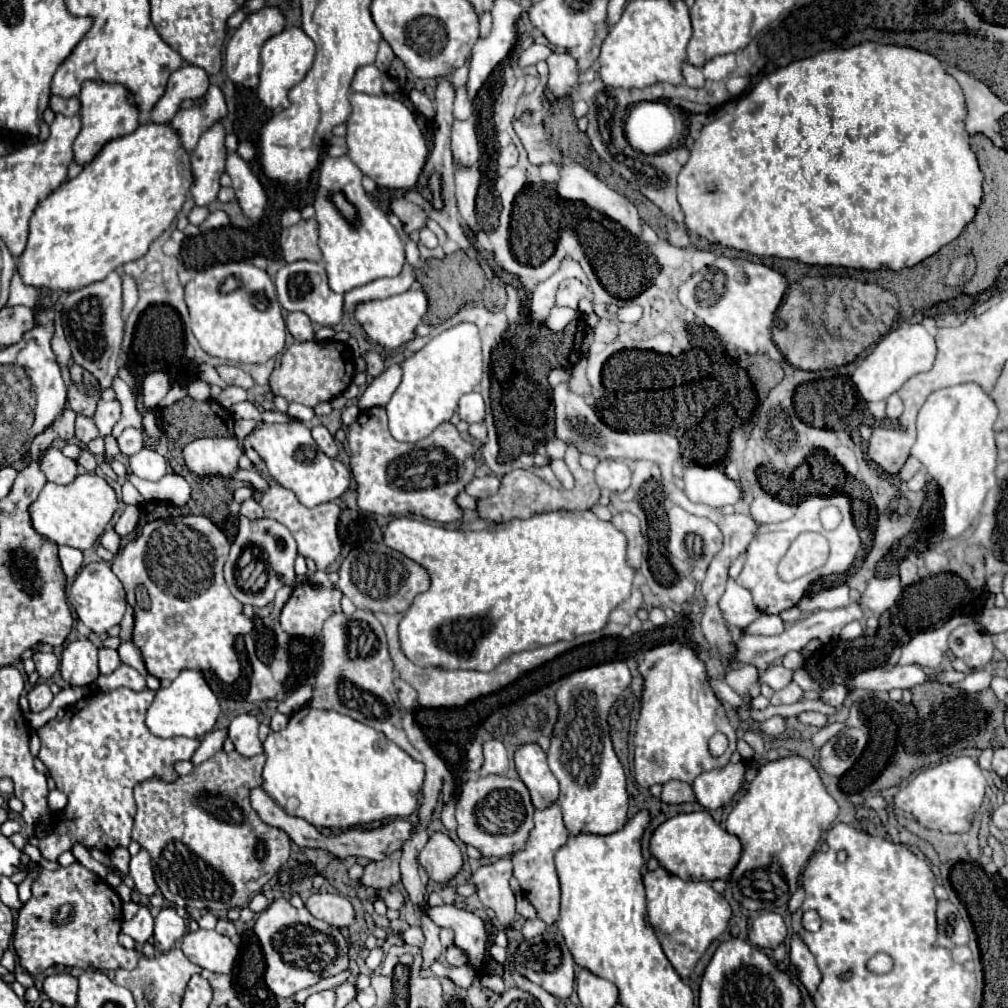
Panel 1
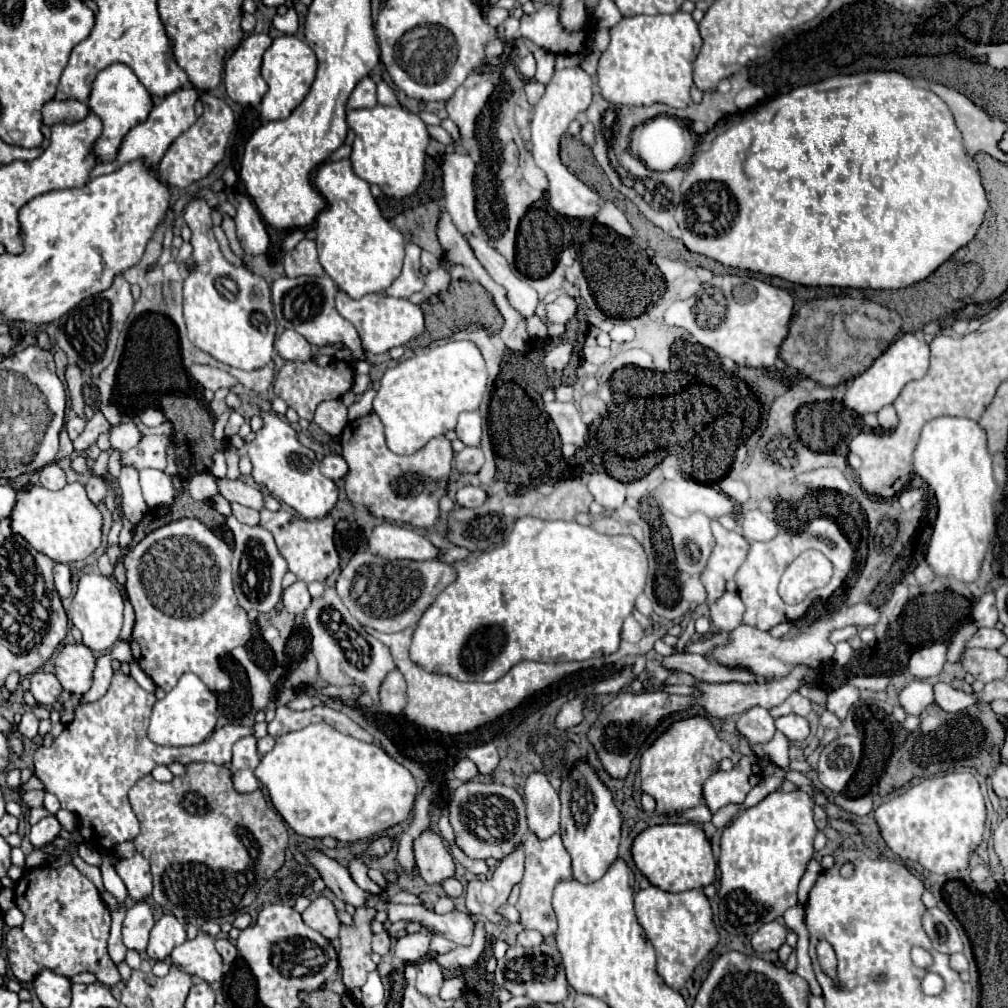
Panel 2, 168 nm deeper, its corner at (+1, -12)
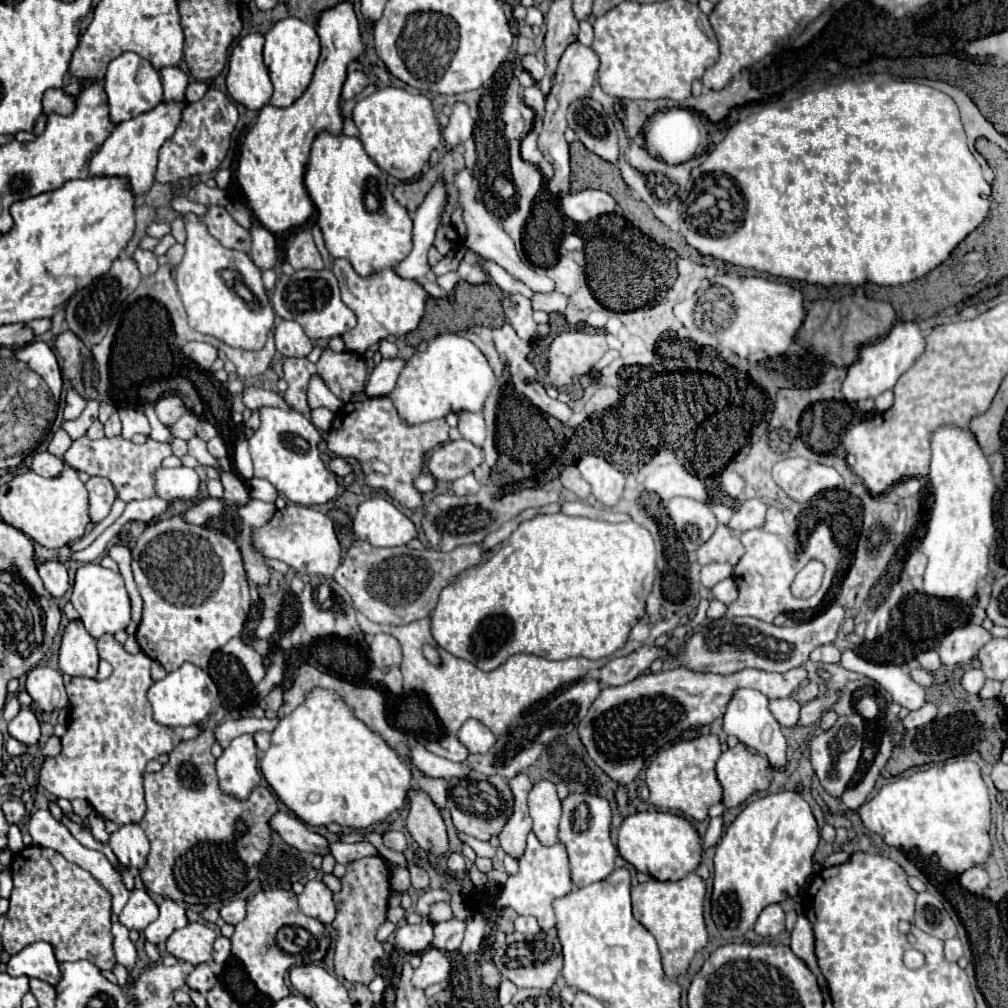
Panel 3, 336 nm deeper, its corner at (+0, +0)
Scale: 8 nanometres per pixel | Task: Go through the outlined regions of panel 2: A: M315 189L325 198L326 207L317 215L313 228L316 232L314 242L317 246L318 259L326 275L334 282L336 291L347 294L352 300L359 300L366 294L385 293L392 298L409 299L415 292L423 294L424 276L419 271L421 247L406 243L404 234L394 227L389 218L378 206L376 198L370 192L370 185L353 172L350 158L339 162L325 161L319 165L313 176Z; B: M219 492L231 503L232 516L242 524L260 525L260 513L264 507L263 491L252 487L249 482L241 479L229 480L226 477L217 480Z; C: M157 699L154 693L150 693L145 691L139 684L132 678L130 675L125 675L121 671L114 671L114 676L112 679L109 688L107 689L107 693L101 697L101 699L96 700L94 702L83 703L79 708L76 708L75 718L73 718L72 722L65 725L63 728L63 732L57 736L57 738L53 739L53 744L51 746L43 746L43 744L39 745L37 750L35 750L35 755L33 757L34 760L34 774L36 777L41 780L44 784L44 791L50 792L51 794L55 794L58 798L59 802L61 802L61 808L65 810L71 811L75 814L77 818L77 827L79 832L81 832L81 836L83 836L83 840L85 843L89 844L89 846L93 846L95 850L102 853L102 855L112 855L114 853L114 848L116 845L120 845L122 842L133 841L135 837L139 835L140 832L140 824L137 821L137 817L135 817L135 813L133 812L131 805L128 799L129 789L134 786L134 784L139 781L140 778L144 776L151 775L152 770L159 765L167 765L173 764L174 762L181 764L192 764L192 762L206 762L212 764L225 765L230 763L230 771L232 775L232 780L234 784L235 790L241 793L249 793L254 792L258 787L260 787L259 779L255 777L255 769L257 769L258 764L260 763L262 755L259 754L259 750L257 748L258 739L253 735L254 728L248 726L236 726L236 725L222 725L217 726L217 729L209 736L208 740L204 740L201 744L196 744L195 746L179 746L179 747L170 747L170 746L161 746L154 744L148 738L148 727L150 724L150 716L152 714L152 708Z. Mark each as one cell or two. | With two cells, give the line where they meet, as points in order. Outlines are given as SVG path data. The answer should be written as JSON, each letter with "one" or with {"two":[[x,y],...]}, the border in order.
{"A":{"two":[[406,243],[400,274],[382,291]]},"B":{"two":[[231,503],[240,503],[258,510]]},"C":{"two":[[252,734],[245,734],[231,747],[230,762]]}}

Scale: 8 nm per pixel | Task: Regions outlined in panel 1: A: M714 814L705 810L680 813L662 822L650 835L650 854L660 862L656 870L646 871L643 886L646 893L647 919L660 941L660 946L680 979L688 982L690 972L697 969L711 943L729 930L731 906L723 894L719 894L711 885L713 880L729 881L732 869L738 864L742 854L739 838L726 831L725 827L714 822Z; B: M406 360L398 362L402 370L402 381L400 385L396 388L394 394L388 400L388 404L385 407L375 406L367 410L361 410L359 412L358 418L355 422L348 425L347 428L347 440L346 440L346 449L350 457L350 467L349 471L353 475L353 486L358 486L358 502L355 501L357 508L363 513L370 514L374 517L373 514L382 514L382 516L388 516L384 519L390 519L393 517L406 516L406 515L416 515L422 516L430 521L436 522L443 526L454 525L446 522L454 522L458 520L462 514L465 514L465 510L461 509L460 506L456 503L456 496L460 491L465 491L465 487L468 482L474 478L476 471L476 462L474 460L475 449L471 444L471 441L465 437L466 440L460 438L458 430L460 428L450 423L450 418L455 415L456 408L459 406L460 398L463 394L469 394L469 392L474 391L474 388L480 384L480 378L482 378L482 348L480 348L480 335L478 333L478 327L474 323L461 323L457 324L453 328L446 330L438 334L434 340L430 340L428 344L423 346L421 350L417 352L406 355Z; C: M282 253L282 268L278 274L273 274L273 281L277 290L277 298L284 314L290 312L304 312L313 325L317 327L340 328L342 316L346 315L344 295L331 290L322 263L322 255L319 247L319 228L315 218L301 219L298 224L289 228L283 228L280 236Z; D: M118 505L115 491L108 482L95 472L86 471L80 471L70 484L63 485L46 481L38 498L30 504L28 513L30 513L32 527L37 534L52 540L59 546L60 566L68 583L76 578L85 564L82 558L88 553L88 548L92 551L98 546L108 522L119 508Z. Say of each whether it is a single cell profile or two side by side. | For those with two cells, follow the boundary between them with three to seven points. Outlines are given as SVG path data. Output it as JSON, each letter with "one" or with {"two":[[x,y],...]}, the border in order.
{"A":{"two":[[660,867],[682,879],[710,881]]},"B":{"two":[[385,407],[388,430],[399,441],[417,441],[425,437],[444,421],[448,421]]},"C":{"two":[[321,262],[298,259],[284,263]]},"D":{"two":[[59,547],[61,545],[70,545],[76,547],[84,554]]}}

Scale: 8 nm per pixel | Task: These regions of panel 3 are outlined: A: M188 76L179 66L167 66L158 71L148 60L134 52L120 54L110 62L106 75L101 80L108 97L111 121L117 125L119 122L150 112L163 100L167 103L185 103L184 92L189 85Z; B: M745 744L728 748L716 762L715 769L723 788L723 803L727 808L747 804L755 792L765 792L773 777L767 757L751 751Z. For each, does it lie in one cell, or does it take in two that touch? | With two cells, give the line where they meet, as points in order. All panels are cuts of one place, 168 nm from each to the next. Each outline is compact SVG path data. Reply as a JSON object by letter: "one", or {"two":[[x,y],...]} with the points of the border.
{"A":{"two":[[159,71],[162,97],[164,99]]},"B":"one"}

